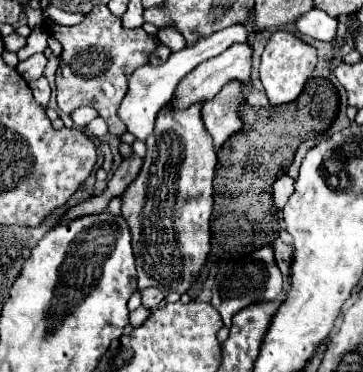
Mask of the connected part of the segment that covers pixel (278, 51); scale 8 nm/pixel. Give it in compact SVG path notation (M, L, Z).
M276 31L268 41L268 45L262 53L262 63L260 63L260 81L264 85L270 105L284 105L284 103L294 101L302 93L314 67L316 67L316 49L314 47L306 45L304 41L300 41L298 37L294 37L288 31Z

